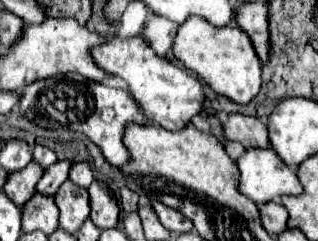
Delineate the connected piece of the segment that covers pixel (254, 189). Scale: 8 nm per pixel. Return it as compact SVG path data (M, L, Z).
M248 148L238 160L236 160L236 168L240 172L238 178L238 190L248 196L250 200L254 200L256 204L264 204L264 202L272 202L278 200L284 194L300 194L302 186L298 182L298 176L292 168L288 168L272 148Z

